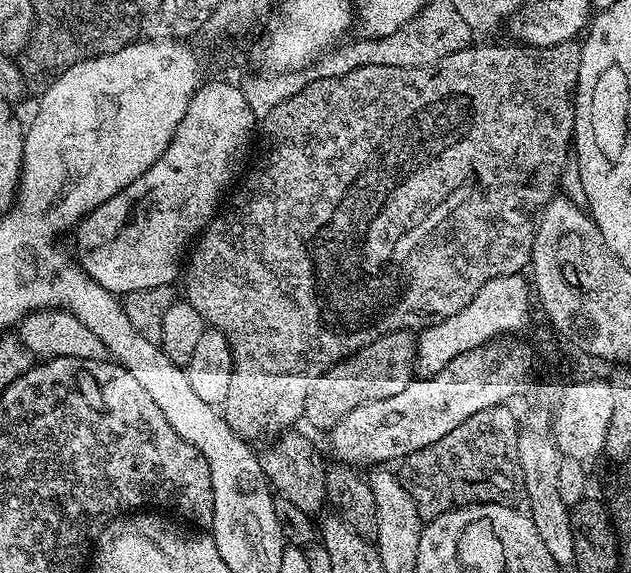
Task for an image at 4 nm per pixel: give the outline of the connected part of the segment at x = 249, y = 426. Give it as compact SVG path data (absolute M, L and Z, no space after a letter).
M568 41L567 43L555 43L555 47L535 47L534 45L522 45L520 43L512 43L513 45L477 45L478 43L470 43L466 49L460 49L455 51L451 55L447 55L443 59L439 59L435 63L430 65L424 65L423 67L383 67L382 65L372 65L371 67L355 67L355 71L347 71L347 75L342 77L324 77L318 81L310 81L308 85L298 89L287 99L283 99L279 104L275 106L270 113L264 114L262 123L259 125L259 133L261 137L261 158L257 161L257 166L249 173L249 178L245 181L245 186L238 191L233 197L233 202L229 206L226 204L224 208L220 210L214 216L213 220L205 226L203 232L196 238L195 244L192 246L191 252L187 257L187 264L183 269L183 282L185 281L185 293L183 293L184 300L191 303L191 307L195 307L195 311L199 311L199 315L203 315L206 326L215 328L221 332L227 339L229 349L233 352L233 374L231 375L231 387L227 391L227 399L223 406L223 416L225 421L231 427L231 431L235 431L235 435L239 435L243 440L250 443L258 443L264 437L268 439L276 439L281 436L282 433L292 430L293 425L298 420L299 422L305 415L305 404L307 403L307 395L309 394L309 388L313 385L313 380L316 377L322 377L325 373L326 367L336 365L337 362L345 360L346 357L350 357L351 354L359 352L363 347L367 347L375 339L379 339L383 335L388 333L394 333L400 329L408 329L410 331L420 331L429 328L430 325L435 323L443 323L443 319L451 319L451 315L459 315L459 311L463 311L463 307L467 307L467 303L471 303L471 299L475 299L475 295L479 291L479 287L483 287L482 281L469 281L463 283L463 287L459 287L459 281L453 279L453 275L447 271L447 277L443 277L445 269L441 269L439 265L431 265L433 261L429 261L431 257L425 257L425 255L419 255L419 245L421 245L421 235L419 231L425 231L425 225L427 227L433 227L437 223L437 215L441 215L441 205L443 205L443 183L449 183L451 181L451 169L455 165L455 169L459 169L461 165L459 163L467 163L467 165L473 165L471 167L471 175L473 171L487 171L487 173L501 173L503 169L503 163L505 165L517 165L517 171L521 173L527 173L531 171L535 165L539 165L541 161L547 163L547 157L549 157L549 167L547 169L553 169L557 165L564 165L567 161L568 151L573 143L573 128L575 127L575 107L573 106L573 100L577 94L577 80L579 79L579 59L581 58L581 46L577 41Z

